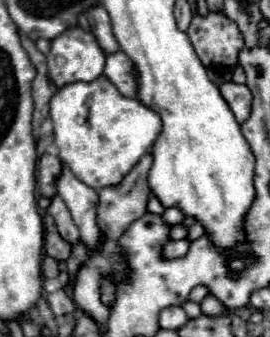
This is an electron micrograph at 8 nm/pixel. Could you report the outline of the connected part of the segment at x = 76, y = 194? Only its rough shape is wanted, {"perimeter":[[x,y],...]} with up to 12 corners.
{"perimeter":[[63,164],[57,194],[63,196],[81,240],[99,240],[99,196]]}

